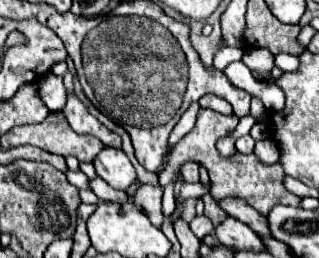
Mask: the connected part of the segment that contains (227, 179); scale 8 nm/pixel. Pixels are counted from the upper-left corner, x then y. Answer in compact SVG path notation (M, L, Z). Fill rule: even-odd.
M200 108L199 116L195 122L195 128L173 148L173 152L169 154L169 164L167 168L161 172L159 176L159 183L161 187L165 187L173 180L178 180L179 166L181 162L185 160L197 160L197 164L205 166L207 172L209 172L209 178L211 178L211 196L215 200L221 200L221 198L227 198L227 196L237 196L237 198L243 198L249 206L253 206L259 214L267 216L269 210L277 204L287 204L287 206L299 206L301 204L301 198L297 198L295 194L289 194L283 186L283 180L285 178L285 170L281 166L281 162L277 164L263 164L259 162L259 158L255 154L241 154L241 152L235 152L231 158L223 158L215 144L219 138L223 136L229 136L235 126L237 126L237 118L231 114L231 116L223 116L219 112L213 112L208 108Z

